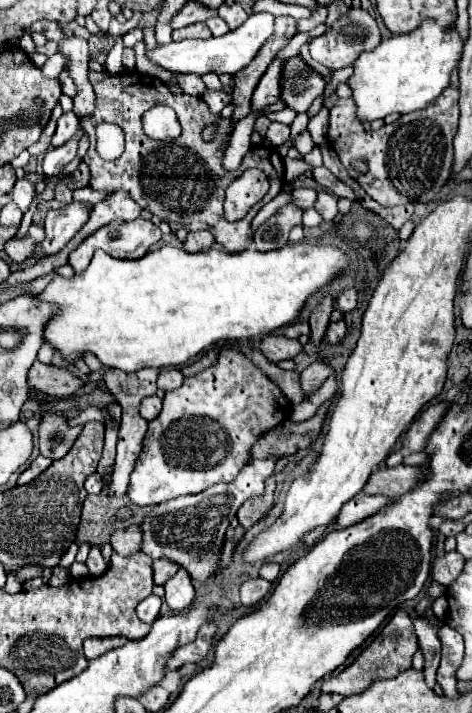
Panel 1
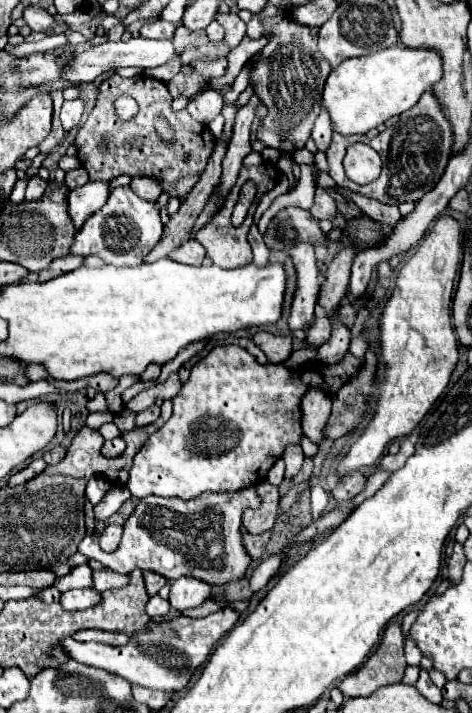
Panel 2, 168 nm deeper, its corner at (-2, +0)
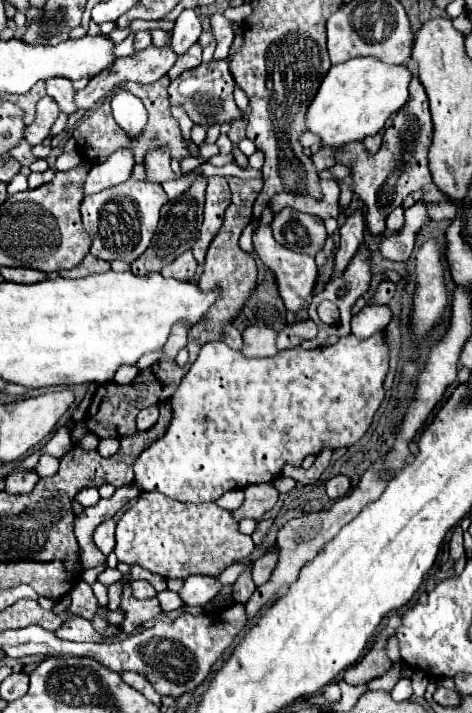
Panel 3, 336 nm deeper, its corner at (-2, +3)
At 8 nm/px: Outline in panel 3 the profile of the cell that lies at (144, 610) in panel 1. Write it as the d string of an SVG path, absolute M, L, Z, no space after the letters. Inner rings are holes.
M162 590L162 592L156 594L156 598L158 598L160 608L162 608L164 612L172 612L172 610L184 606L184 602L180 600L180 596L178 596L176 592L172 592L172 590Z

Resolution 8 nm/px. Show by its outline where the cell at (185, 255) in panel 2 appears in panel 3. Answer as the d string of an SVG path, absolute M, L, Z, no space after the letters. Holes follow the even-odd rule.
M186 250L182 256L178 256L174 262L170 262L170 264L166 264L164 268L162 268L162 274L164 276L178 276L178 278L194 278L194 274L196 274L196 268L198 268L198 262L196 262L196 258L194 258L194 254L192 254L192 250Z

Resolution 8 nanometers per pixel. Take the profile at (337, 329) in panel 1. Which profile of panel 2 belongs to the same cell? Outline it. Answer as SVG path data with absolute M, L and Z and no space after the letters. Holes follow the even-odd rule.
M316 317L310 325L310 329L306 331L304 343L308 343L310 347L320 347L322 343L328 341L330 333L332 333L332 325L330 325L328 317Z

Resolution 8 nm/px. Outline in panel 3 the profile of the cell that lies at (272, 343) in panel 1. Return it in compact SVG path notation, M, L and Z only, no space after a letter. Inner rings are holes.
M250 326L242 332L242 336L244 336L244 348L242 348L244 356L266 358L266 356L276 356L280 352L276 346L278 332L274 332L272 328Z

